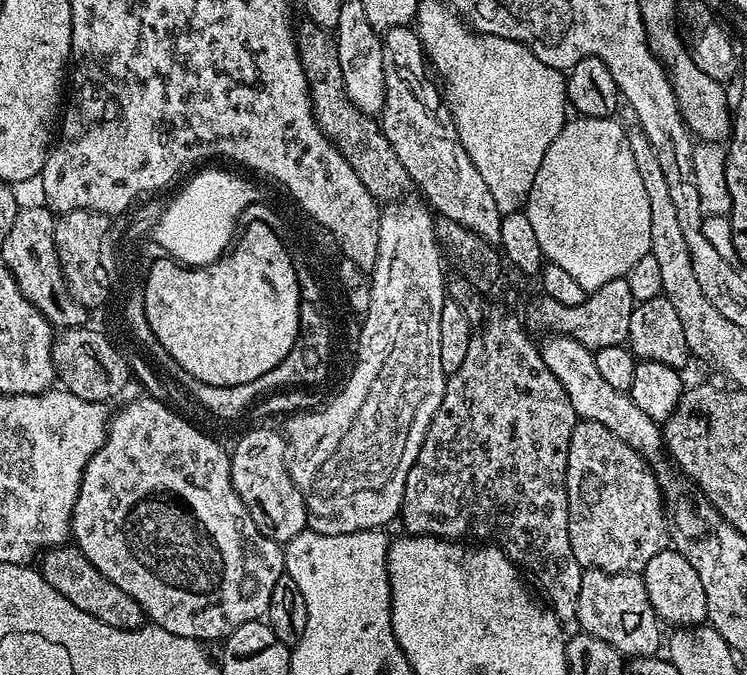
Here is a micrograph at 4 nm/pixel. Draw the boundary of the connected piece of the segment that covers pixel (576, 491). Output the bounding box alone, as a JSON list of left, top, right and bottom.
[566,419,670,573]

